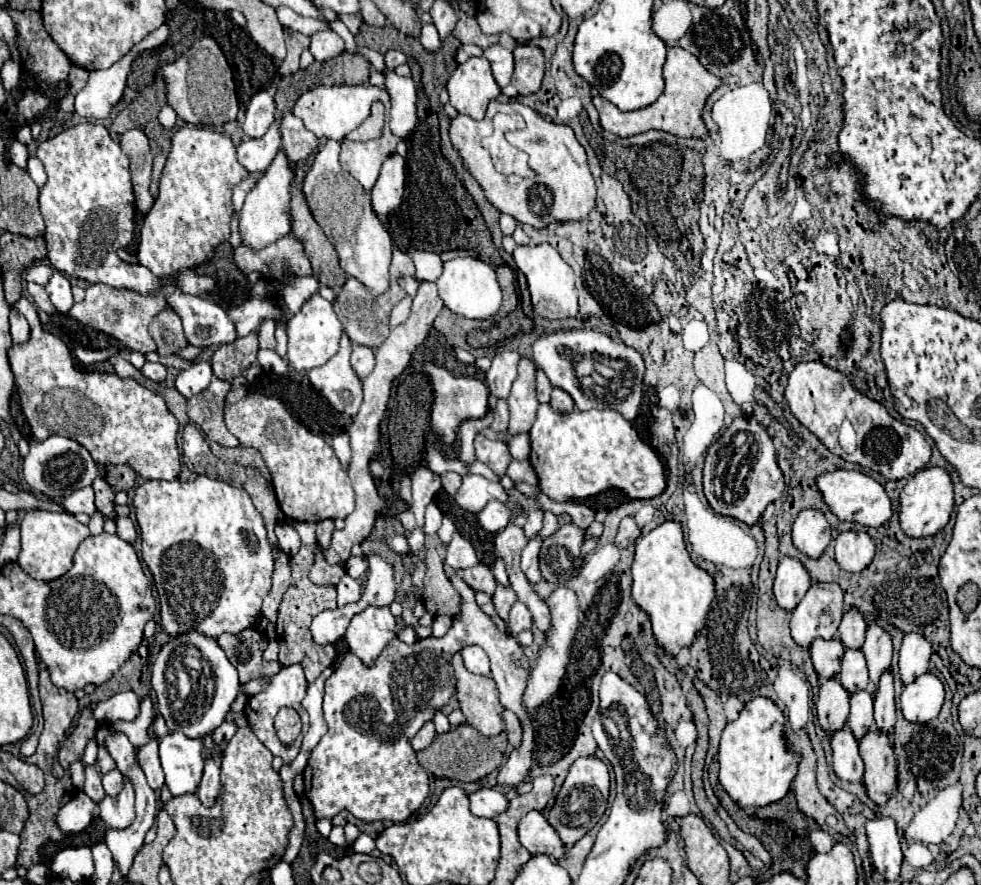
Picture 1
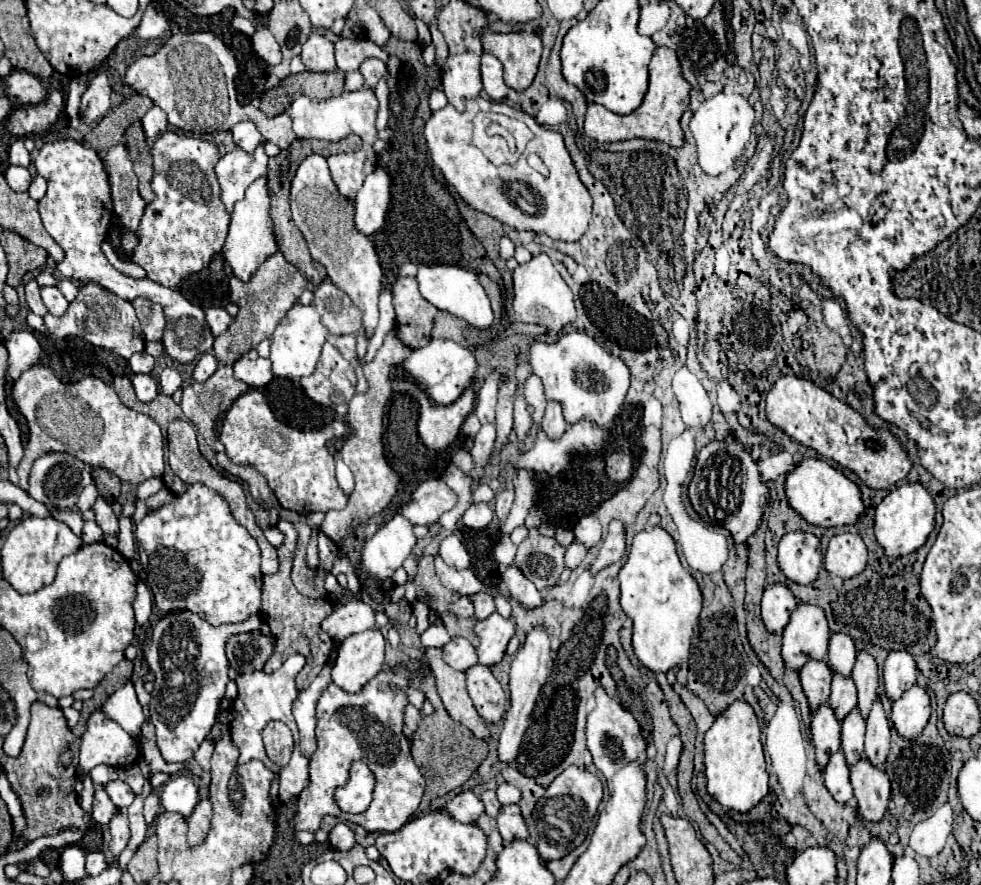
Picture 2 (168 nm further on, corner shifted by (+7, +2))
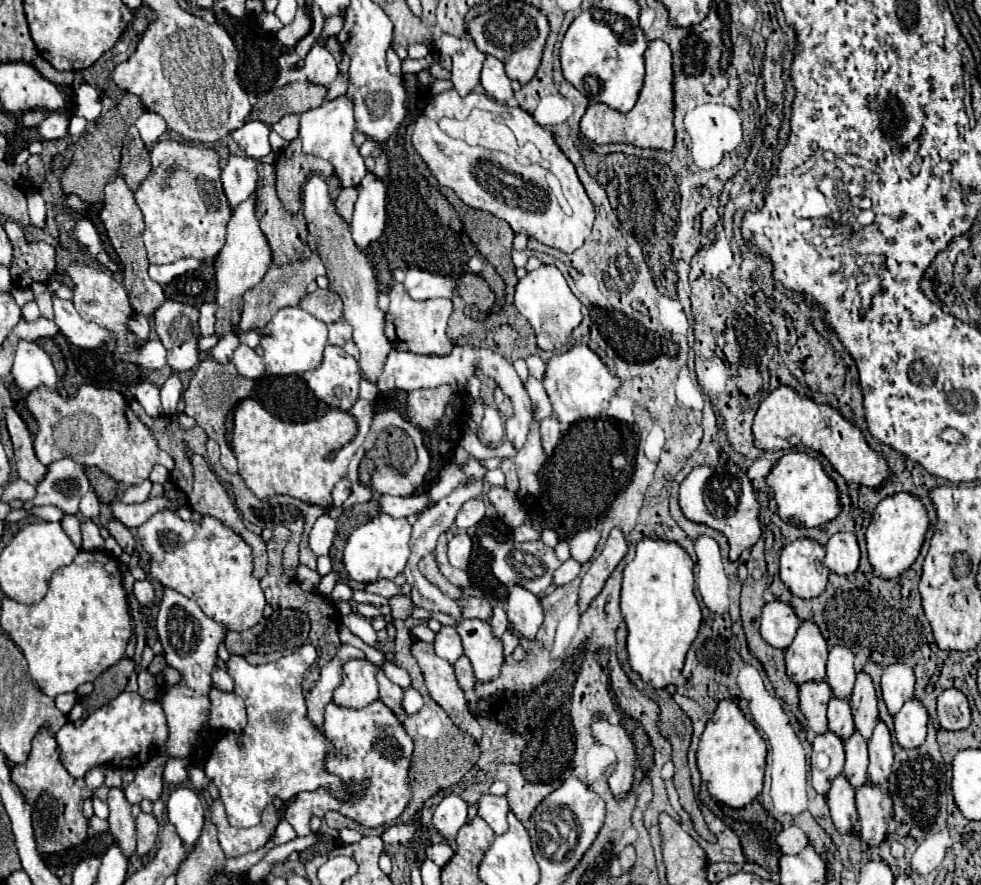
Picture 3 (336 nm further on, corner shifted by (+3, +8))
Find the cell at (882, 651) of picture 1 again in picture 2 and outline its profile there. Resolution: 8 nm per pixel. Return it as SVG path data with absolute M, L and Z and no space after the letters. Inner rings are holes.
M866 651L858 653L856 665L852 671L852 679L854 679L856 689L858 689L860 715L866 719L874 699L878 697L878 693L876 693L876 689L878 689L878 667L876 667L874 657L870 657Z

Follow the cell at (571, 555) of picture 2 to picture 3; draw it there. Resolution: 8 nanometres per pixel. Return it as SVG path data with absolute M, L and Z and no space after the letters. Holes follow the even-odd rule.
M572 557L568 559L568 561L564 561L562 565L560 565L560 569L554 573L554 583L556 585L562 585L562 583L566 583L566 581L572 581L578 573L580 573L580 563L576 563L576 561L572 561Z

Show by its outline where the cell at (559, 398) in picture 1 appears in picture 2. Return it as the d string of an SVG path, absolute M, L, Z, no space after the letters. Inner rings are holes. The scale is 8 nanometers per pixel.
M548 403L546 407L546 415L542 421L542 431L550 437L550 439L560 439L562 433L566 431L566 423L562 417L562 407L558 403Z

